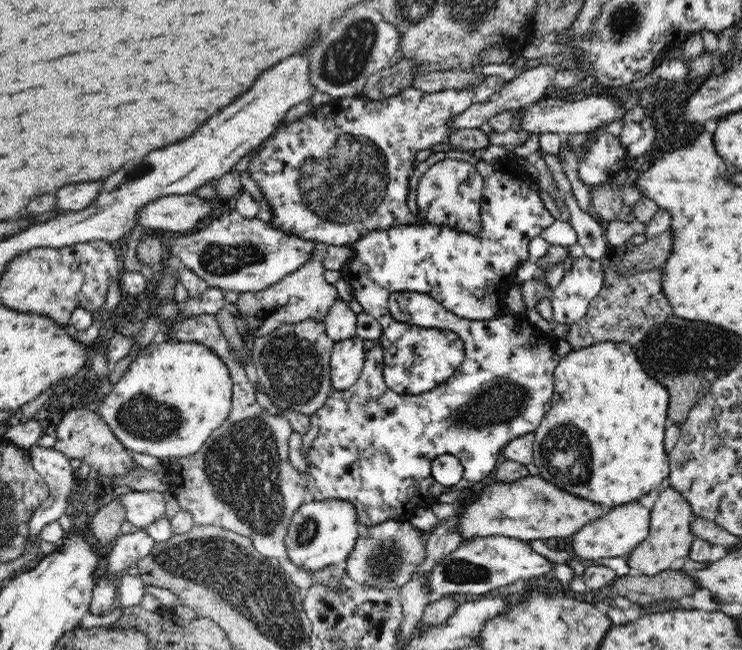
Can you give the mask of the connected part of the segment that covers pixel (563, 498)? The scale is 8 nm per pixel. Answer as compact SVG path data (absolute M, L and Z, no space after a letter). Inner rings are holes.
M528 475L514 482L497 482L482 490L480 499L462 514L462 540L475 536L504 535L530 542L542 538L566 538L606 513L600 503L578 498L550 484L540 475Z

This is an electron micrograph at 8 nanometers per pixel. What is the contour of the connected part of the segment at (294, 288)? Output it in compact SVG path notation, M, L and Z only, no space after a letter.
M318 241L312 243L314 246L312 256L294 273L288 274L268 290L240 294L239 301L235 305L241 310L240 323L244 334L250 333L259 337L274 330L281 322L298 322L305 318L316 318L323 322L326 318L330 307L338 299L336 288L324 280L326 268L322 264L329 245Z

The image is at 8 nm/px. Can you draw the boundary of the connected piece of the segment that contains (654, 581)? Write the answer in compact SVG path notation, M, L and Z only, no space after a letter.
M664 569L652 576L643 574L618 574L617 577L606 586L606 590L612 595L624 596L634 604L648 604L648 602L666 601L672 597L679 600L680 596L692 595L697 588L691 576L686 576L680 570Z

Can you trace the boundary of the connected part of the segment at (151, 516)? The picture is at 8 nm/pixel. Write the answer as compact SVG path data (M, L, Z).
M130 491L120 496L128 522L139 529L145 529L150 524L164 518L166 501L160 491Z

